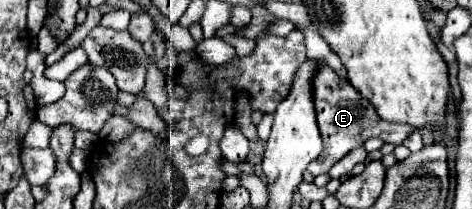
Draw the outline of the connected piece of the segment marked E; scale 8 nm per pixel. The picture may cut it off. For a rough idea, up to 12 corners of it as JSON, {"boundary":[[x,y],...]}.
{"boundary":[[321,63],[315,109],[327,173],[371,137],[401,145],[413,131],[375,117],[347,79]]}

